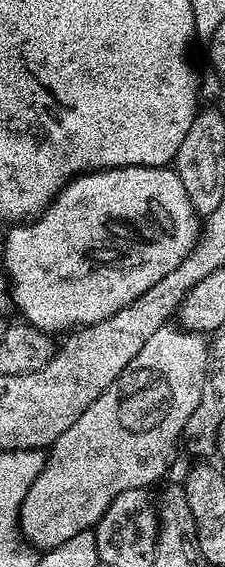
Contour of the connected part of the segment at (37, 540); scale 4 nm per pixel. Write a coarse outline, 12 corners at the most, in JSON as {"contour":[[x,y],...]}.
{"contour":[[176,323],[50,446],[18,528],[40,551],[163,482],[208,341]]}

